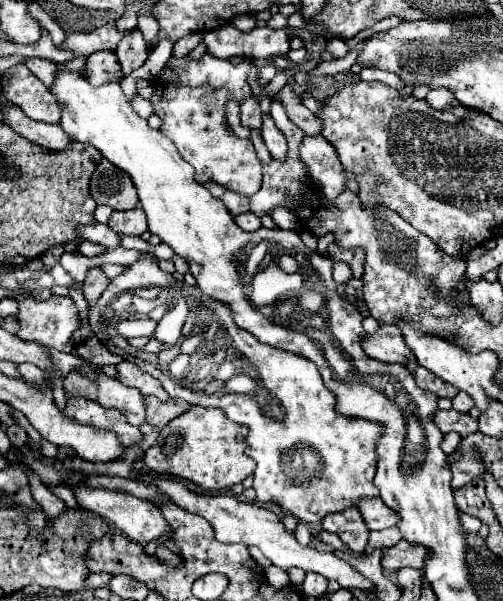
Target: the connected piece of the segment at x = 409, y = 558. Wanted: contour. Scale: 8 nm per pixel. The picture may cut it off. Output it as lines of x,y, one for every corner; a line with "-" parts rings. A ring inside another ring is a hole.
402,539
398,545
390,547
384,551
384,561
382,567
396,571
402,567
412,567
412,569
422,569
426,565
426,557
430,553
422,545
412,545
410,541

